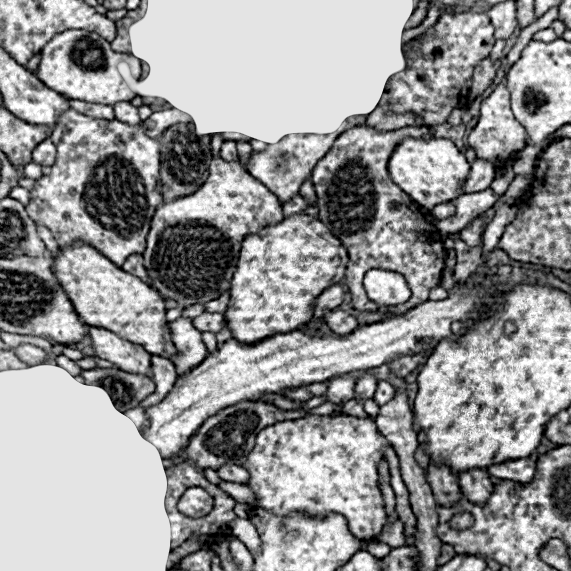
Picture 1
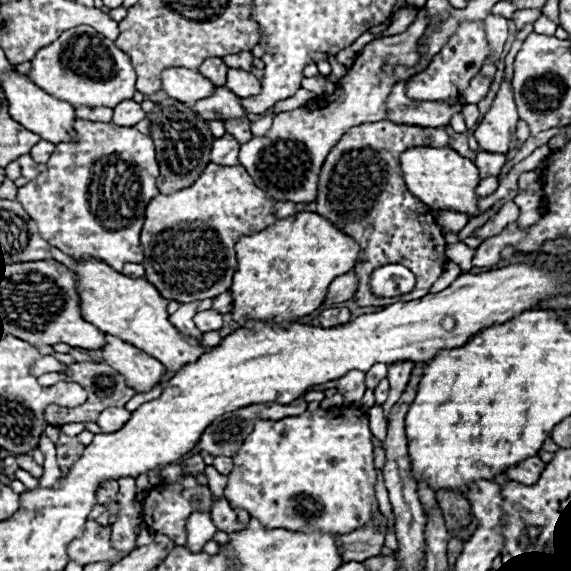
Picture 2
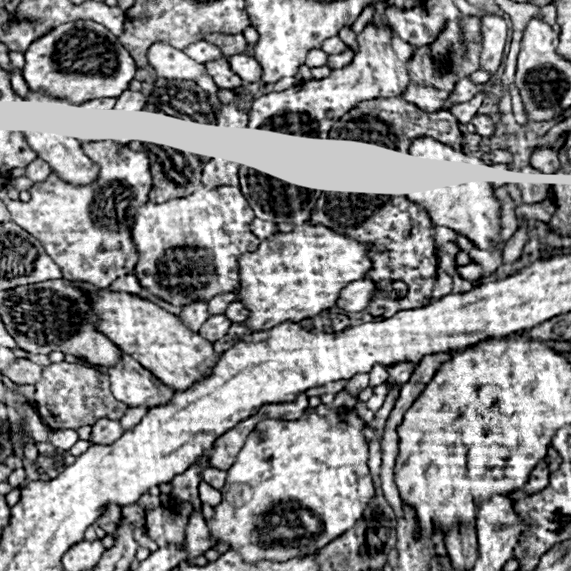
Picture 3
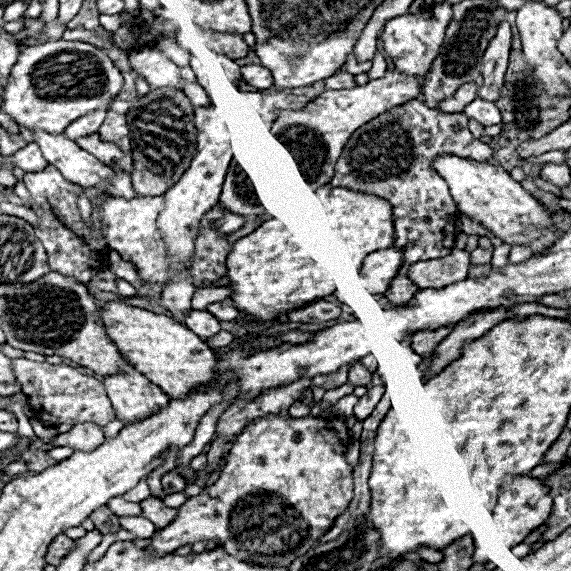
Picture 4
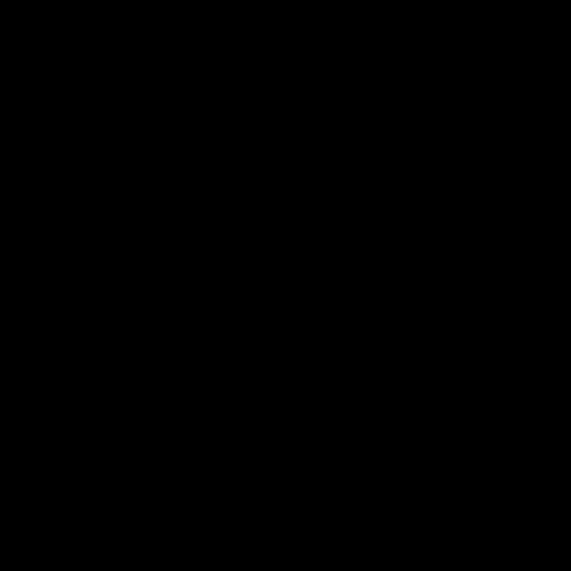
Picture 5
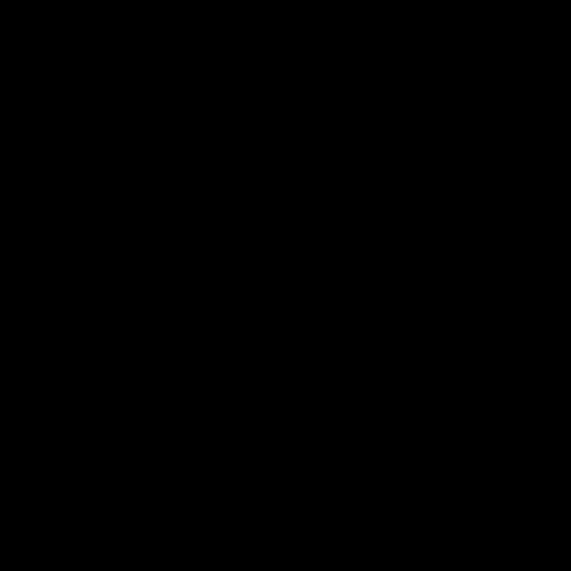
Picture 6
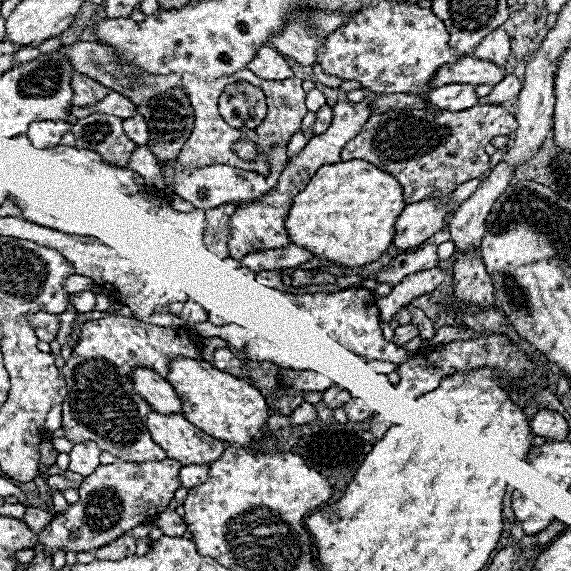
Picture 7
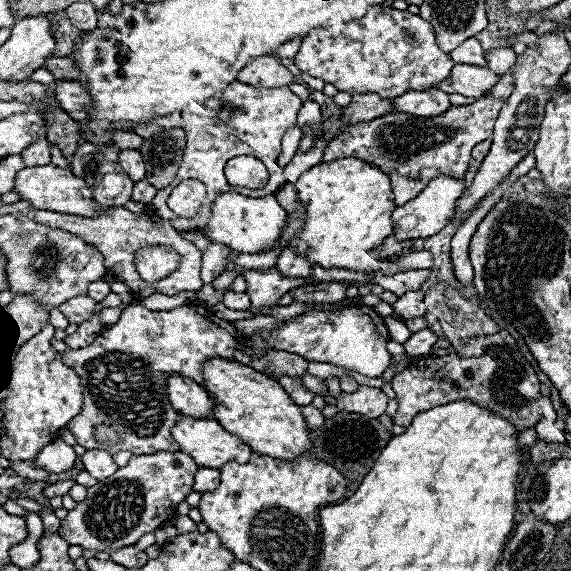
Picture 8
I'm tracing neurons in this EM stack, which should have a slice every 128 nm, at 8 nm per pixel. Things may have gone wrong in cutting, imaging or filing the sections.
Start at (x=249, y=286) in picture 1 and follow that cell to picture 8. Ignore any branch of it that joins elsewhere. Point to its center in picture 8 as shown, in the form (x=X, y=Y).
(x=344, y=207)

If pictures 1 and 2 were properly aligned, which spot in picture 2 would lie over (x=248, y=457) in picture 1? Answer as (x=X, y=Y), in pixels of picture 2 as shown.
(x=248, y=457)

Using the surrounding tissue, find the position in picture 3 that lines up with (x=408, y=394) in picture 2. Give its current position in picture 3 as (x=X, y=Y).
(x=407, y=402)

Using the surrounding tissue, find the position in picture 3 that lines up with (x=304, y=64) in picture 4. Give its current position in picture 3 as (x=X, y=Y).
(x=294, y=50)

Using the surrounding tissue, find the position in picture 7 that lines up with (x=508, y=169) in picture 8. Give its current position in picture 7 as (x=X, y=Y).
(x=527, y=158)

